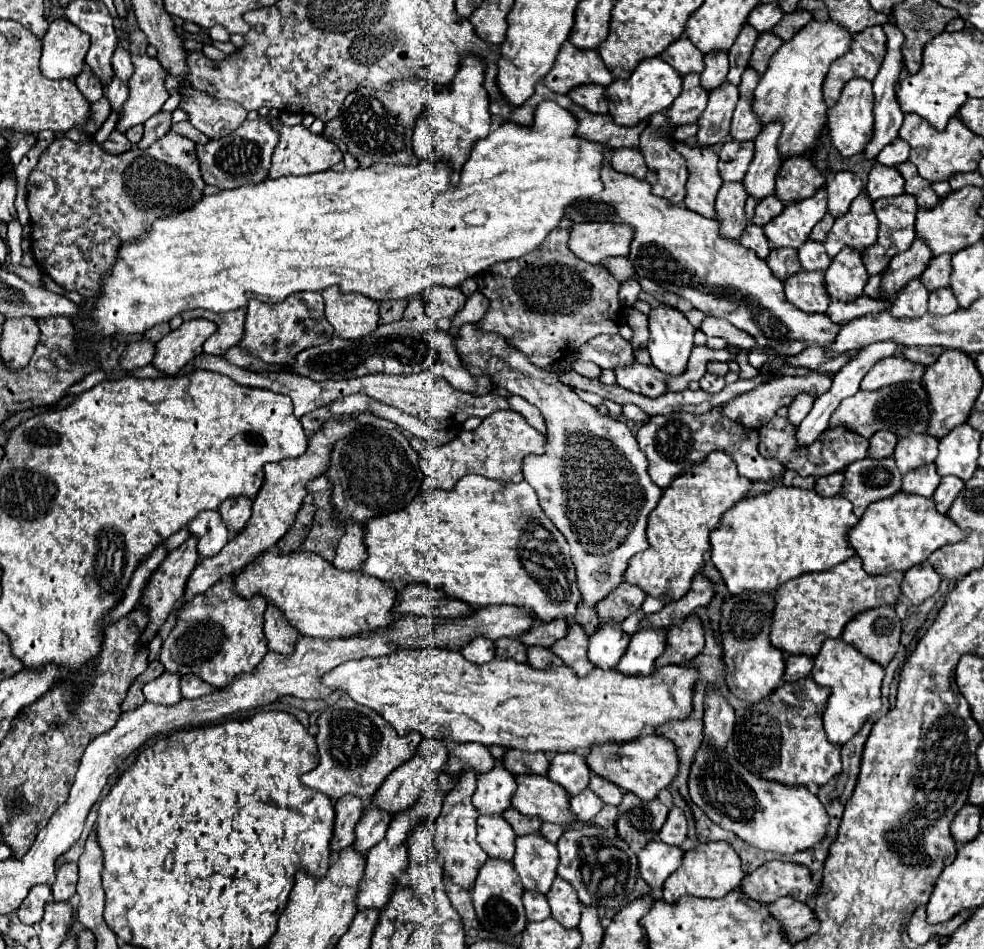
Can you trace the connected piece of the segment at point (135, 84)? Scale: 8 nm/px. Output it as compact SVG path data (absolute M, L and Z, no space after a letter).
M131 55L131 61L135 65L135 73L129 81L129 99L123 105L123 121L117 125L121 133L133 125L145 123L153 117L153 113L159 113L163 103L169 99L165 89L165 79L169 73L157 57Z

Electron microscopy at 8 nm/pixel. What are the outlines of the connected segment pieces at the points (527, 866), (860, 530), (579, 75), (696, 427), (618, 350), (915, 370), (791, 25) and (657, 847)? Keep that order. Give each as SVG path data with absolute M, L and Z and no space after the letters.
M531 833L531 837L517 837L517 851L513 857L513 867L521 877L523 889L547 893L553 879L557 877L559 853L553 843L549 843L541 833Z
M943 477L933 495L935 505L931 499L915 497L903 491L899 491L895 497L887 497L883 501L877 501L875 505L869 505L867 513L859 519L855 527L849 529L847 535L851 547L863 561L863 569L869 575L891 571L905 573L907 569L927 561L927 557L939 547L957 543L961 537L961 533L957 531L959 527L941 513L947 513L947 509L951 507L961 489L963 481L959 481L957 477Z
M569 41L561 45L553 69L543 79L543 83L559 95L567 95L571 89L587 83L609 87L611 81L611 71L605 67L597 51L581 51Z
M719 407L703 413L703 415L693 415L693 413L671 413L671 415L655 415L651 417L647 423L641 425L641 429L637 431L637 441L639 441L639 447L641 451L645 451L645 455L649 457L649 475L653 479L655 485L659 485L661 489L667 489L671 485L671 481L683 473L687 473L693 465L701 463L711 451L725 451L727 455L733 457L733 461L737 463L737 469L739 469L739 475L747 477L749 481L769 481L771 477L781 477L785 473L783 465L779 461L771 461L771 459L765 459L759 455L759 431L757 429L749 429L749 427L743 427L741 423L735 423L731 421L729 417L723 415L723 411Z
M621 335L593 337L577 351L577 357L595 363L601 369L617 369L635 363L631 343L625 341Z
M893 355L889 359L877 361L871 367L871 371L861 381L861 389L875 391L883 385L893 385L897 381L921 381L923 371L925 371L923 365L915 365L901 355Z
M795 11L795 13L785 13L783 19L779 21L779 25L775 25L773 33L777 37L781 37L783 41L789 41L799 29L803 29L809 21L811 21L811 13L809 11Z
M651 841L639 851L639 875L651 889L661 889L665 879L679 867L683 849L663 845L663 841Z

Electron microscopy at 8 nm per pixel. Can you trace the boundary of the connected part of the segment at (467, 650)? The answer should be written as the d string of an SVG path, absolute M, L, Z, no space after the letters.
M475 637L475 641L467 643L463 649L461 649L461 655L471 661L471 663L489 663L495 653L493 653L493 643L485 637Z

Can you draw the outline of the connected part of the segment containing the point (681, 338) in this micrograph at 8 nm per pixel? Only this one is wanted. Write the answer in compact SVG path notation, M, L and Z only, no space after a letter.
M657 307L649 313L649 331L647 351L653 365L667 375L685 373L695 333L687 317L673 307Z

